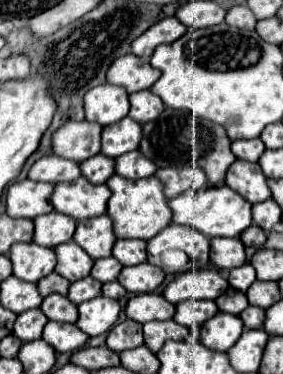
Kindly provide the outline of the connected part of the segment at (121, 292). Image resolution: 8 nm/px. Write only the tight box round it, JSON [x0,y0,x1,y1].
[102,282,126,298]

